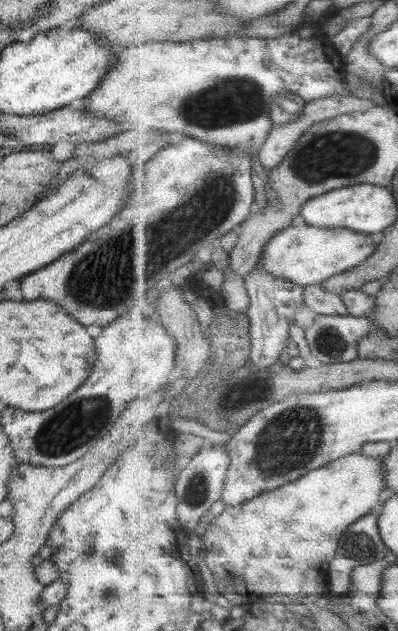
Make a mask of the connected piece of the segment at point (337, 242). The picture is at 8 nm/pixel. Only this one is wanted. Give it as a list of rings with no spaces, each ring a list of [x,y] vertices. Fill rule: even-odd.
[[[316,225],[294,226],[276,234],[262,256],[262,266],[269,274],[292,280],[306,288],[320,285],[334,276],[365,264],[378,250],[382,236],[358,232],[352,228],[320,228]]]

